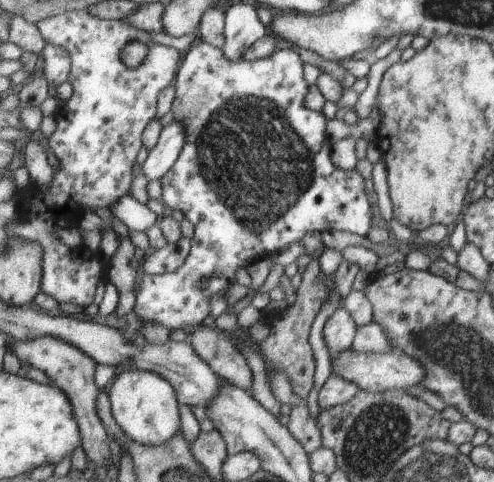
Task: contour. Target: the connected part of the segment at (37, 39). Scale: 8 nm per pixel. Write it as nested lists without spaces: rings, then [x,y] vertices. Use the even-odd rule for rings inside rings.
[[[17,14],[12,15],[9,21],[7,42],[38,55],[43,54],[48,45],[38,25]]]

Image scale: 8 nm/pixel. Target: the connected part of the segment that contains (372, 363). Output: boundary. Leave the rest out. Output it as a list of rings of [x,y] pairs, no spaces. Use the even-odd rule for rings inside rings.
[[[350,348],[331,360],[333,372],[358,386],[359,391],[380,393],[388,390],[405,390],[409,386],[422,384],[424,368],[414,358],[401,352],[359,353]]]

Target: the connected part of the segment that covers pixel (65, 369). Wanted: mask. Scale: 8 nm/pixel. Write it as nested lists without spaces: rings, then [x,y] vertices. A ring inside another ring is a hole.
[[[52,336],[41,337],[34,341],[17,341],[15,338],[12,351],[21,361],[27,361],[31,366],[42,370],[59,387],[62,388],[73,403],[76,417],[84,442],[83,451],[87,459],[93,461],[97,466],[105,463],[108,466],[111,458],[109,450],[109,436],[107,430],[97,414],[97,398],[104,389],[95,384],[95,372],[97,372],[97,361],[83,352],[79,347],[69,344],[61,338]]]

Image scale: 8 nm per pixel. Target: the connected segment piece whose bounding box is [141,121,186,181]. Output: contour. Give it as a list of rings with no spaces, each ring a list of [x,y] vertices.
[[[179,121],[163,130],[158,143],[150,150],[141,166],[141,174],[149,180],[161,180],[178,161],[186,144],[186,130]]]

